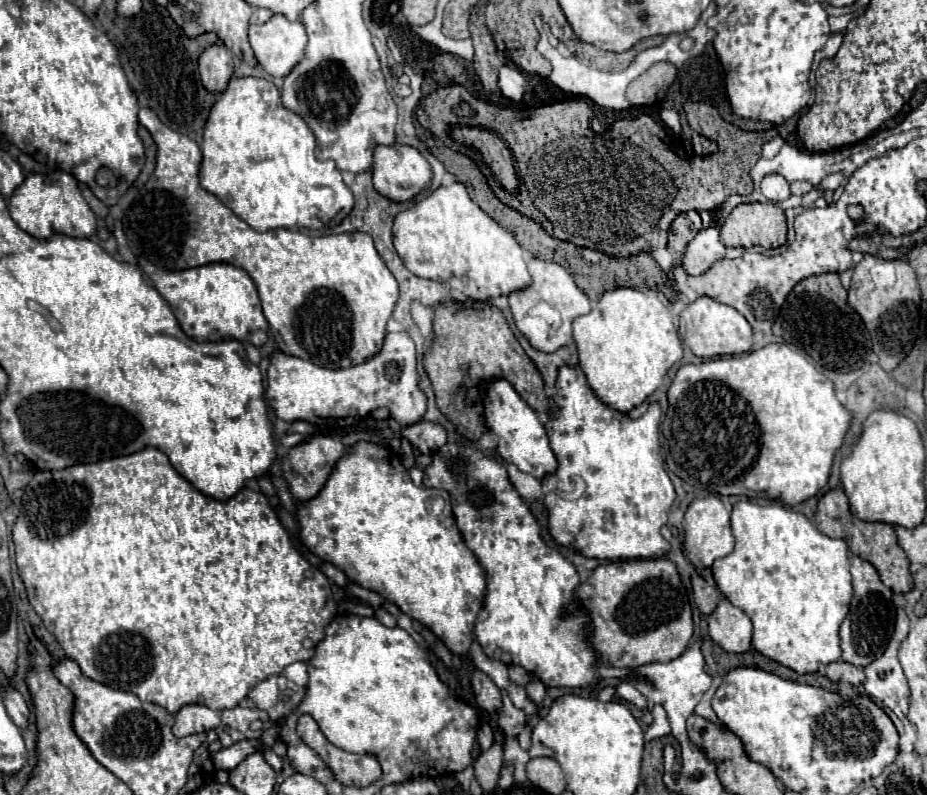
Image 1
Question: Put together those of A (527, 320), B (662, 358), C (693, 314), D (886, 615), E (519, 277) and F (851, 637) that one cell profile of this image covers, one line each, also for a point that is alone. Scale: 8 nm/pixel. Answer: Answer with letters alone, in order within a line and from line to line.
A
B
C
D F
E

